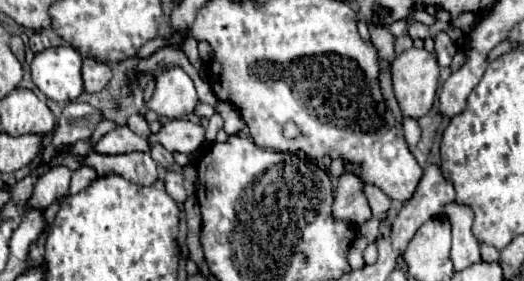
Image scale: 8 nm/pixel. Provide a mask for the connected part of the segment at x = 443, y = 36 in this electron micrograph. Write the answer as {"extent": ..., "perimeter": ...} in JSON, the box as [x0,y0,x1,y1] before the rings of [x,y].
{"extent":[435,32,457,66],"perimeter":[[[447,32],[437,34],[435,38],[435,56],[439,60],[439,66],[451,66],[451,60],[457,52],[457,44],[449,38]]]}

